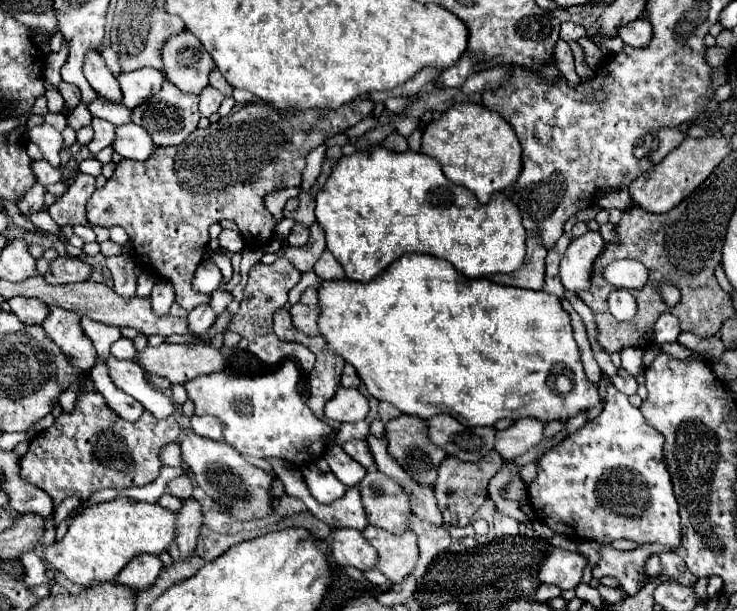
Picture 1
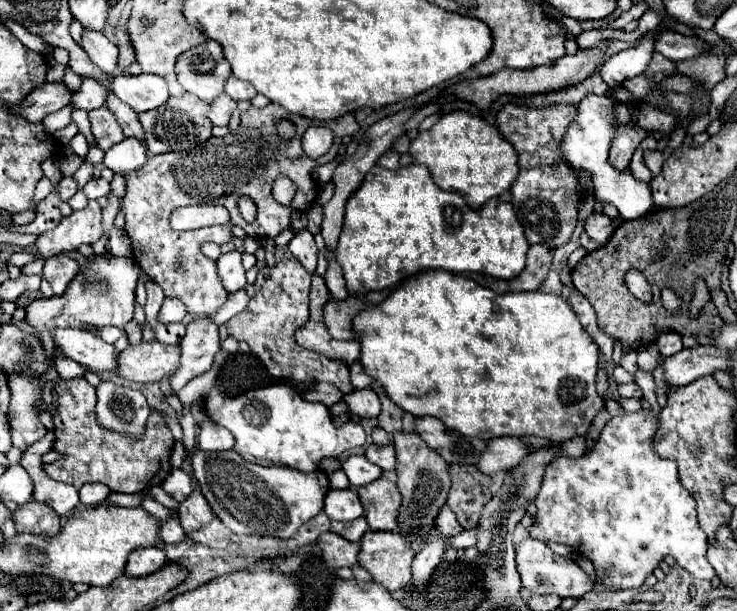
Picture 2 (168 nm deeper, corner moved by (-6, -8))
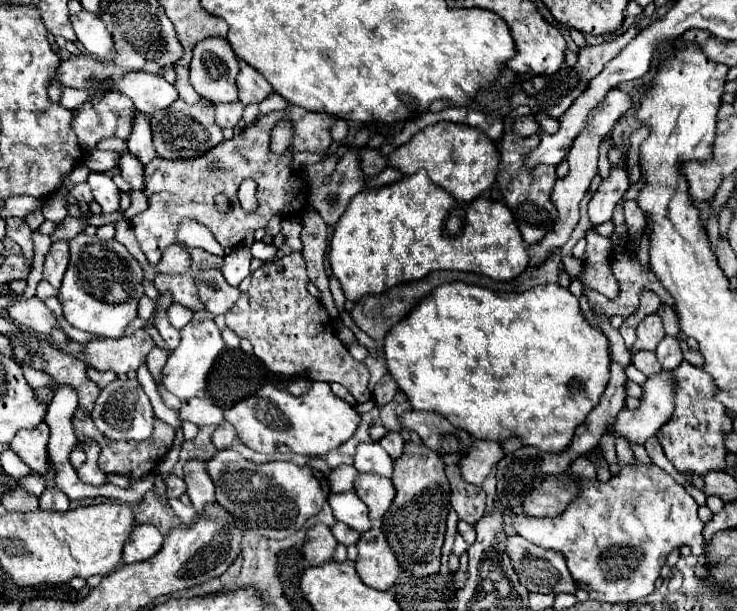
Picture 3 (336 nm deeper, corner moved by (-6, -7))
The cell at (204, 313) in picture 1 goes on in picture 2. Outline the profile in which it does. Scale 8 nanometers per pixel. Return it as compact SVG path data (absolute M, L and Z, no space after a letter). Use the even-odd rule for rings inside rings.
M209 317L191 321L187 325L187 335L179 343L179 347L181 347L181 363L179 369L169 379L175 391L179 391L191 379L211 369L213 357L221 349L217 325Z

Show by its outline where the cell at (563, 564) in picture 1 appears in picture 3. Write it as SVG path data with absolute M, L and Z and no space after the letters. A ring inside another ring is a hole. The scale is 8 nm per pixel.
M521 536L507 538L507 552L519 582L529 592L575 594L579 590L559 552L539 548Z

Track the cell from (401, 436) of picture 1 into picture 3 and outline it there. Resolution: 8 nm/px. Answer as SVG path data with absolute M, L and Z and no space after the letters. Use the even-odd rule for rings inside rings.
M405 442L403 454L395 460L393 484L397 496L385 514L381 530L387 536L403 570L411 570L417 576L429 576L439 572L441 546L445 538L445 520L449 514L449 480L445 476L445 464L425 444Z

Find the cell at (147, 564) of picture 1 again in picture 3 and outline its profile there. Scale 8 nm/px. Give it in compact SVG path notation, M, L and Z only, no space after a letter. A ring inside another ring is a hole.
M137 524L129 542L123 548L123 564L145 562L163 546L163 536L151 524Z

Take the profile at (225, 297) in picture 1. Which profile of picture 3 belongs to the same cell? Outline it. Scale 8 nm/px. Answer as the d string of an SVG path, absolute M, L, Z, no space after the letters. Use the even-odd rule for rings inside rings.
M203 272L197 280L199 280L199 296L203 296L203 304L213 316L227 314L241 296L239 288L229 286L223 280L221 272Z

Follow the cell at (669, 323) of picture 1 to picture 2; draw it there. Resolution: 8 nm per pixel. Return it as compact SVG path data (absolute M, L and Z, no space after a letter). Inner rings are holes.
M661 333L659 339L655 341L655 345L659 347L663 357L671 357L671 355L675 355L675 353L679 353L683 349L679 333Z

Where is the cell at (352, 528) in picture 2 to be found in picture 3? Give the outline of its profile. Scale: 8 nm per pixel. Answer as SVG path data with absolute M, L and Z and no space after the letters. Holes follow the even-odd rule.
M337 522L333 528L333 536L339 540L339 544L345 544L345 546L349 546L349 544L357 544L357 540L359 540L359 532L355 532L353 528L349 528L347 524L343 524L343 522Z

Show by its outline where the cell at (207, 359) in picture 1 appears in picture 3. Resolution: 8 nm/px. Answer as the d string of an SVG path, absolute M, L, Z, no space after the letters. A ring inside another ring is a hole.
M143 330L123 338L101 338L85 344L85 354L95 370L113 370L117 376L135 372L153 350L155 342Z

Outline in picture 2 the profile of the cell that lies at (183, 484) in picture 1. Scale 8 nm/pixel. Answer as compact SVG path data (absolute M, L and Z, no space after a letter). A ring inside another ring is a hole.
M173 469L167 481L163 481L163 489L167 495L171 495L175 501L183 501L193 491L193 481L183 469Z

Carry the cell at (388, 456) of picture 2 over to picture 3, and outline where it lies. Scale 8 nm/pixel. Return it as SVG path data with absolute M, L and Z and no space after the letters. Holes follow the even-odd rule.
M387 432L381 440L379 440L379 444L385 448L385 452L393 458L393 460L397 460L399 456L401 456L401 452L403 452L403 436L399 434L399 432Z

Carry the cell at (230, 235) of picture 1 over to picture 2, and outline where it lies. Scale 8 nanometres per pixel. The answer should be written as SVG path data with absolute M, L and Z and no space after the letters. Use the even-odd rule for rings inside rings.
M239 251L221 255L219 261L217 261L217 267L219 267L221 281L223 281L223 285L225 285L225 289L229 293L235 293L235 291L239 291L239 289L243 289L247 285L245 269L243 269L241 253Z

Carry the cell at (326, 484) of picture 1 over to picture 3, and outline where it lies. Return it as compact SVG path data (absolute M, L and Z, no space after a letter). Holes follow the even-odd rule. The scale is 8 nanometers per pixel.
M353 490L341 494L329 494L327 502L333 510L335 520L345 522L357 532L365 532L367 528L371 528L371 522L367 518L367 506L359 500L359 496Z

